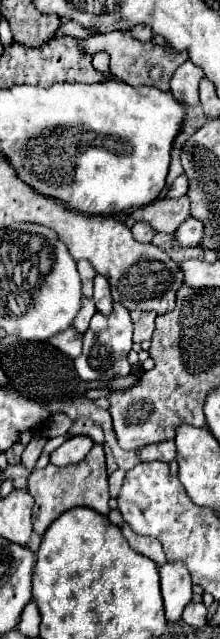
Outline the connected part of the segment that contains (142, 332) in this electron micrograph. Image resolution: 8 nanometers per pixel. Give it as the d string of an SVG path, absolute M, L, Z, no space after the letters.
M130 312L132 316L132 324L134 324L134 342L136 344L142 344L144 340L150 340L152 338L152 332L154 332L154 318L156 318L156 312Z

